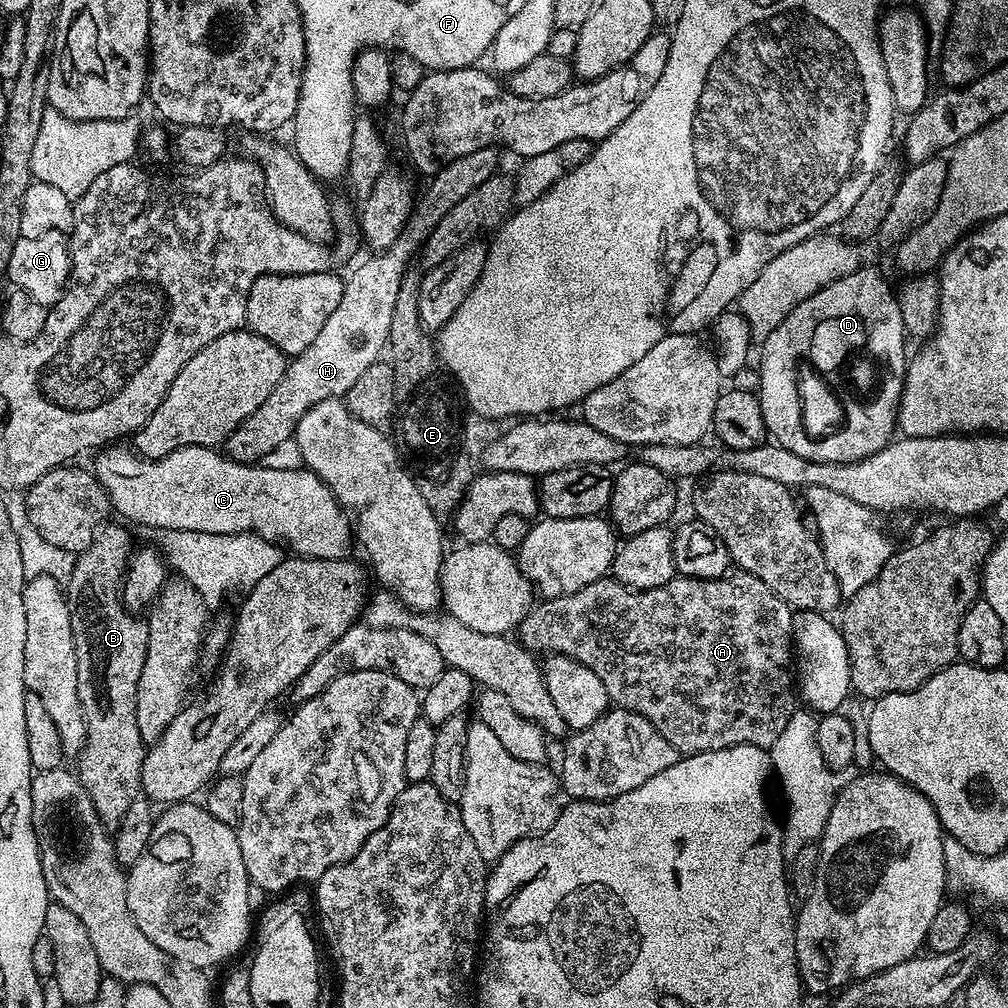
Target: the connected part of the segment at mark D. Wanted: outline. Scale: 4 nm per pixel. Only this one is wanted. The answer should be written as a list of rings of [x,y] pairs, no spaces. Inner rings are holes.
[[[861,266],[854,274],[846,274],[842,278],[838,278],[834,282],[830,282],[830,286],[826,286],[822,290],[818,290],[818,294],[814,294],[810,298],[806,298],[806,302],[802,302],[798,306],[794,306],[794,310],[790,310],[790,314],[778,326],[778,330],[774,330],[770,334],[770,338],[763,341],[760,352],[760,361],[758,367],[760,369],[760,405],[762,406],[762,418],[768,425],[768,436],[774,438],[775,443],[784,445],[786,450],[791,452],[799,452],[802,458],[807,460],[829,460],[831,462],[858,462],[872,455],[875,452],[881,452],[887,444],[893,441],[893,431],[897,431],[896,413],[900,410],[900,397],[904,393],[904,373],[906,371],[906,356],[904,360],[904,340],[906,341],[906,333],[903,324],[902,310],[898,306],[898,296],[895,291],[888,292],[888,288],[884,284],[880,284],[880,276],[874,269],[868,266]],[[803,360],[809,360],[814,367],[820,371],[820,400],[808,400],[804,404],[804,408],[800,405],[800,383],[803,382],[804,376],[800,373],[800,363]],[[872,360],[876,360],[876,364],[880,364],[880,368],[876,368],[876,372],[880,372],[880,388],[876,388],[876,392],[868,392],[868,380],[872,380]],[[848,376],[856,376],[856,380],[860,380],[860,392],[856,392],[856,388],[852,388],[852,384],[848,384]]]

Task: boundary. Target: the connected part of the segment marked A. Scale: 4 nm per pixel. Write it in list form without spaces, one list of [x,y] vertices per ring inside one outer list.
[[[741,570],[735,574],[721,576],[718,580],[699,580],[693,576],[677,574],[673,580],[666,582],[666,586],[658,586],[654,590],[645,592],[637,592],[626,587],[625,584],[619,584],[615,578],[590,582],[590,586],[574,594],[566,594],[562,598],[553,600],[541,599],[521,622],[518,640],[533,654],[544,652],[543,654],[569,656],[582,662],[582,666],[594,670],[594,674],[602,678],[602,686],[606,686],[609,701],[615,707],[625,708],[627,712],[642,714],[642,718],[649,720],[654,730],[658,730],[658,734],[662,734],[662,738],[670,742],[670,746],[680,751],[681,757],[733,748],[743,744],[768,750],[774,742],[778,742],[778,734],[782,734],[786,722],[790,722],[793,712],[798,708],[798,692],[794,687],[794,637],[792,634],[794,612],[778,594],[774,594],[774,591],[762,582],[761,578],[756,578]]]

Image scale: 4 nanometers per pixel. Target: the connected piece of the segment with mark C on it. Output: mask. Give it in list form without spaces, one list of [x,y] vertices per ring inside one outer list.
[[[108,446],[99,453],[100,456],[94,465],[94,471],[98,482],[106,490],[108,501],[111,502],[113,509],[118,513],[121,512],[126,519],[127,523],[132,524],[145,524],[148,528],[154,530],[164,529],[166,531],[202,531],[205,534],[228,534],[237,535],[240,532],[252,533],[256,536],[261,536],[264,540],[273,541],[277,545],[283,546],[285,549],[293,548],[291,551],[298,556],[309,556],[315,560],[343,560],[349,555],[348,547],[354,544],[354,528],[350,523],[350,516],[345,509],[341,508],[336,496],[328,485],[322,483],[318,477],[307,468],[297,466],[297,468],[263,468],[263,463],[257,462],[254,464],[240,464],[236,460],[229,458],[223,451],[216,448],[207,448],[206,446],[186,446],[174,450],[170,454],[166,454],[157,460],[147,460],[145,456],[137,454],[135,451],[120,448],[124,446]]]

